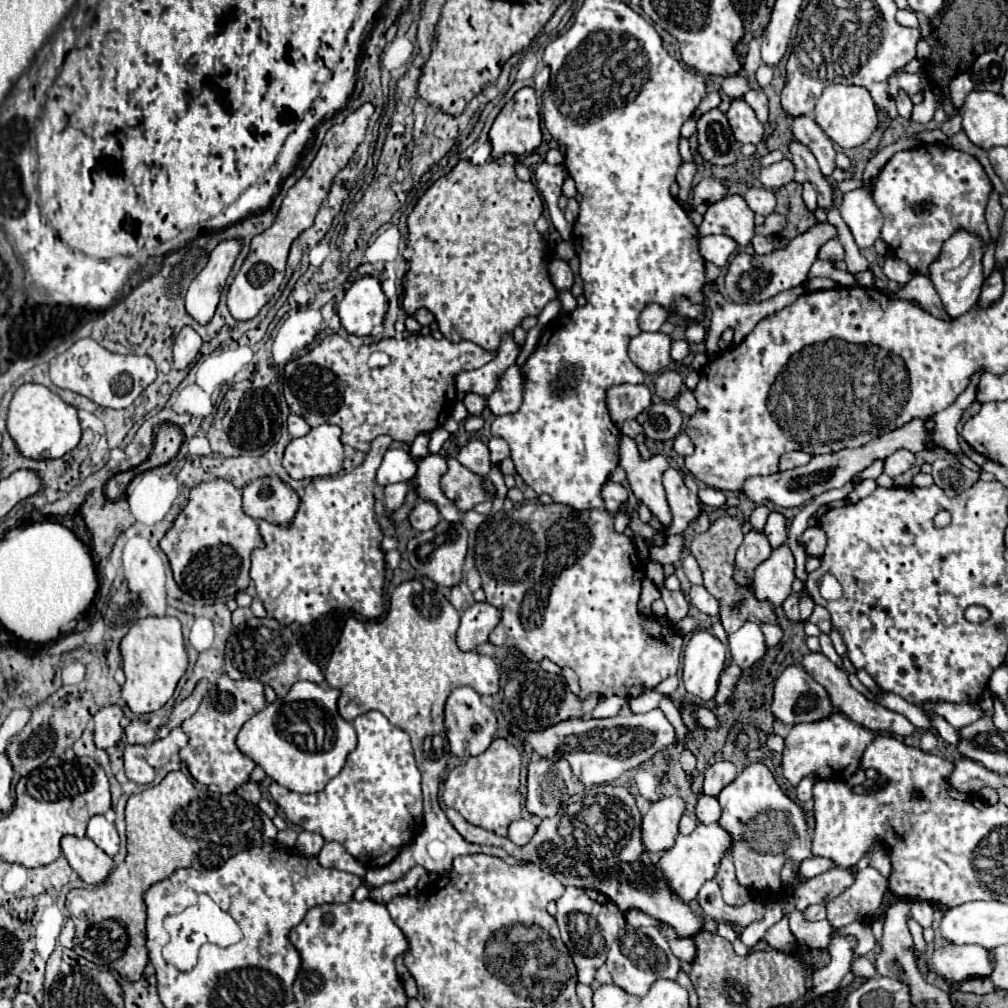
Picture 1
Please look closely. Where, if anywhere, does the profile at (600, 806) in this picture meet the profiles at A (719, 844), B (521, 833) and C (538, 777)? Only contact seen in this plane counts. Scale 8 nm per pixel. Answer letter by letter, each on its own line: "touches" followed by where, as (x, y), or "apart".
A: touches (669, 885)
B: touches (528, 842)
C: touches (561, 805)

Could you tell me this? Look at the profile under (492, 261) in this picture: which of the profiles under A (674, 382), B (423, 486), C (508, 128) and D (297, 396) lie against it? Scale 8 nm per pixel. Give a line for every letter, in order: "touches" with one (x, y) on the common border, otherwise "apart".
A: apart
B: apart
C: touches (506, 153)
D: touches (469, 341)

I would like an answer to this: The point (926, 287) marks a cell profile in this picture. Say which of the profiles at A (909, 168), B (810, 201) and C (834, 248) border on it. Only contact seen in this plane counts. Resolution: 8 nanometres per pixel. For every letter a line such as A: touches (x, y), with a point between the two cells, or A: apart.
A: touches (920, 274)
B: apart
C: apart

